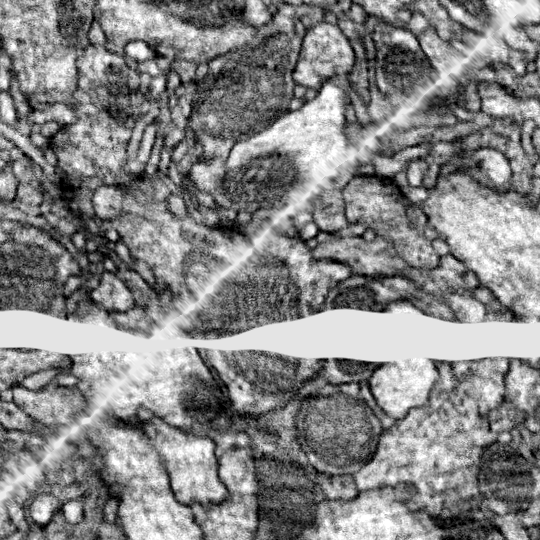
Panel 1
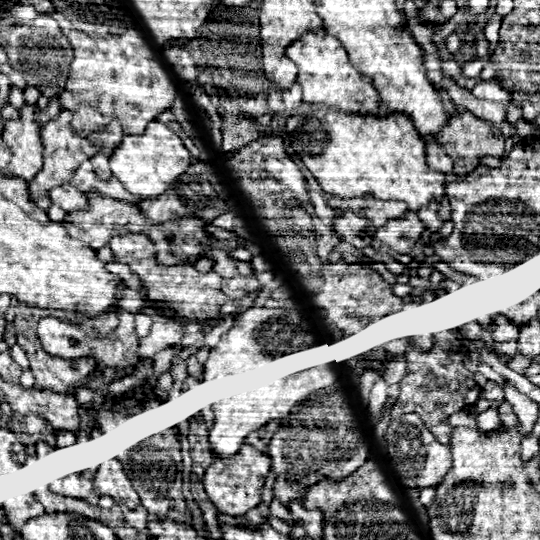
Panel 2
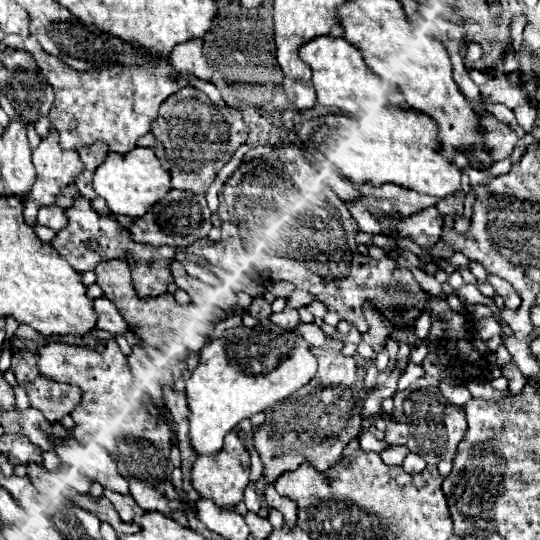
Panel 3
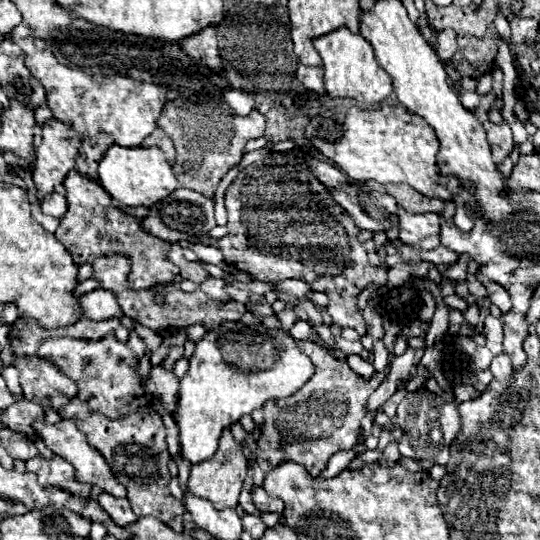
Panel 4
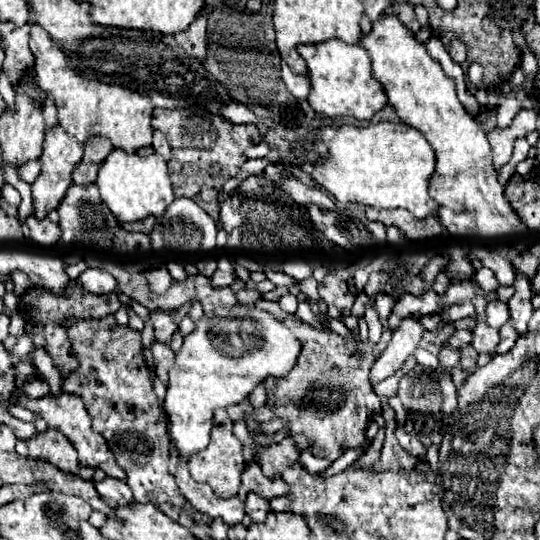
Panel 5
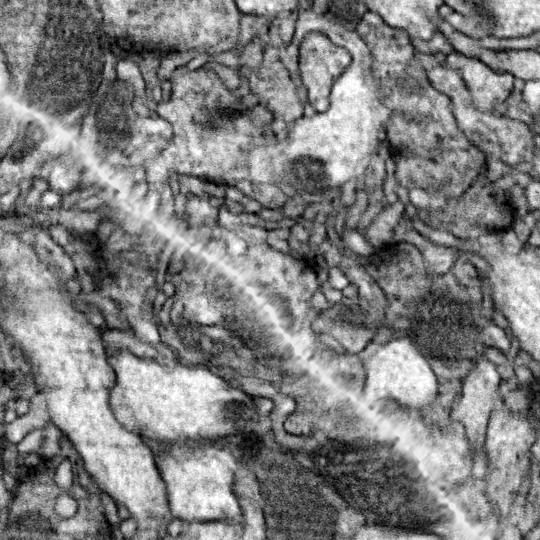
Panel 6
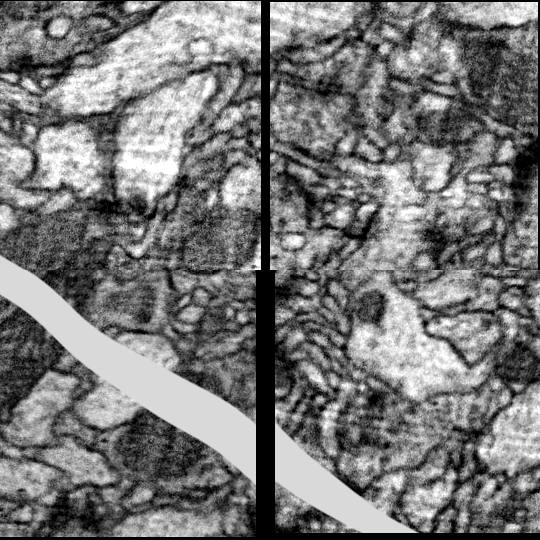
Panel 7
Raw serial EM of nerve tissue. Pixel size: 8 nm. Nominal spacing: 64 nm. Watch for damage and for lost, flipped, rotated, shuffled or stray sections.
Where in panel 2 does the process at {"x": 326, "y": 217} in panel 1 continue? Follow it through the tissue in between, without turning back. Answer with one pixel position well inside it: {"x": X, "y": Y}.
{"x": 226, "y": 267}

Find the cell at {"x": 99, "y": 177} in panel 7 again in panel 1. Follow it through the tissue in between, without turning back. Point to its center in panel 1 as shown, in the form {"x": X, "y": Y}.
{"x": 189, "y": 458}

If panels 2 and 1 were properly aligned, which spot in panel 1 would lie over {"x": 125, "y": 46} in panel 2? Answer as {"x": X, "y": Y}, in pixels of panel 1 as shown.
{"x": 425, "y": 489}

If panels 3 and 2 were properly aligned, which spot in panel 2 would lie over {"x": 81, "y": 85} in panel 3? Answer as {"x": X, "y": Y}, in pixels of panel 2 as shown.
{"x": 99, "y": 55}

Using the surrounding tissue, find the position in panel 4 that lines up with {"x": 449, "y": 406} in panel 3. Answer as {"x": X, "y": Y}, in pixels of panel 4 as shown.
{"x": 444, "y": 411}

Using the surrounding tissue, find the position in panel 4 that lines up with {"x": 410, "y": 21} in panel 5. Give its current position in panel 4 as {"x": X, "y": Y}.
{"x": 408, "y": 10}

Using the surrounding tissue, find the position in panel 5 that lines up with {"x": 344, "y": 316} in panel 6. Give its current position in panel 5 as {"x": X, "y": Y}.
{"x": 191, "y": 242}

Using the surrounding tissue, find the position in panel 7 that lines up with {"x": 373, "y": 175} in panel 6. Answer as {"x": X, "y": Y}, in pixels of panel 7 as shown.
{"x": 356, "y": 369}

